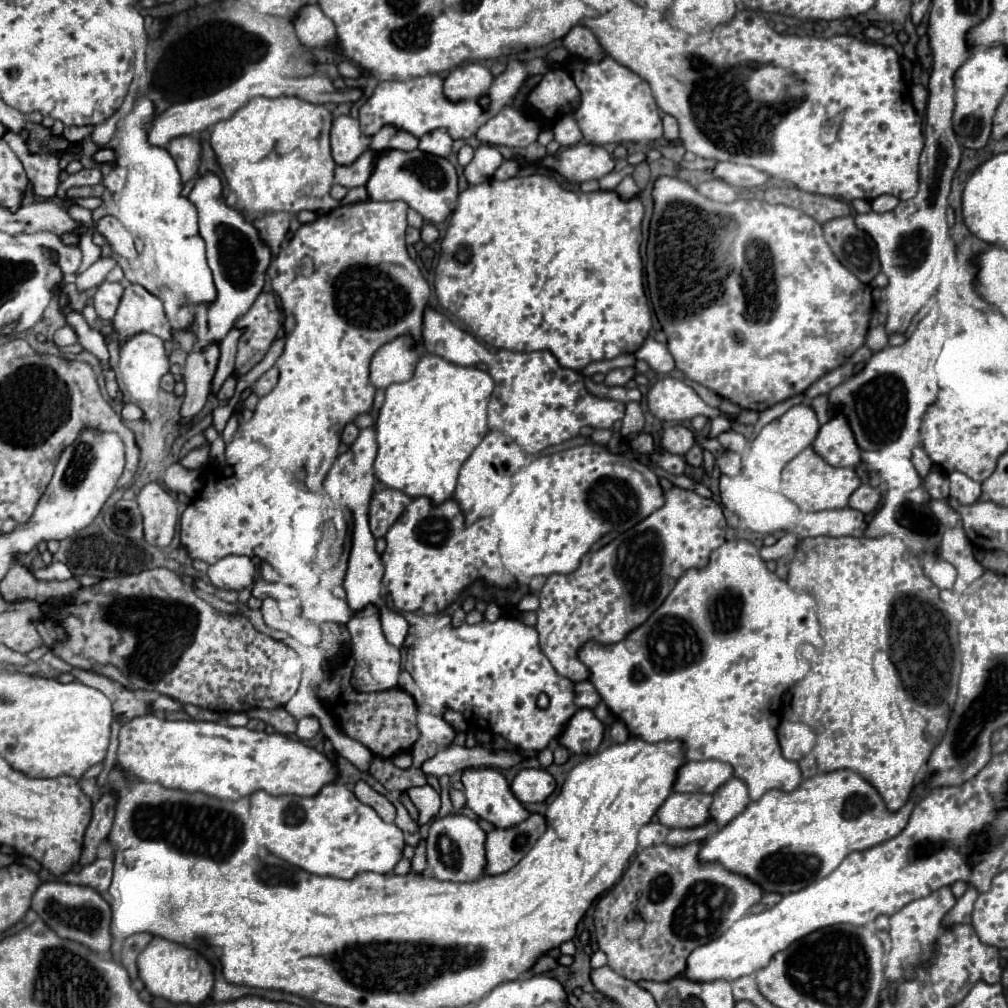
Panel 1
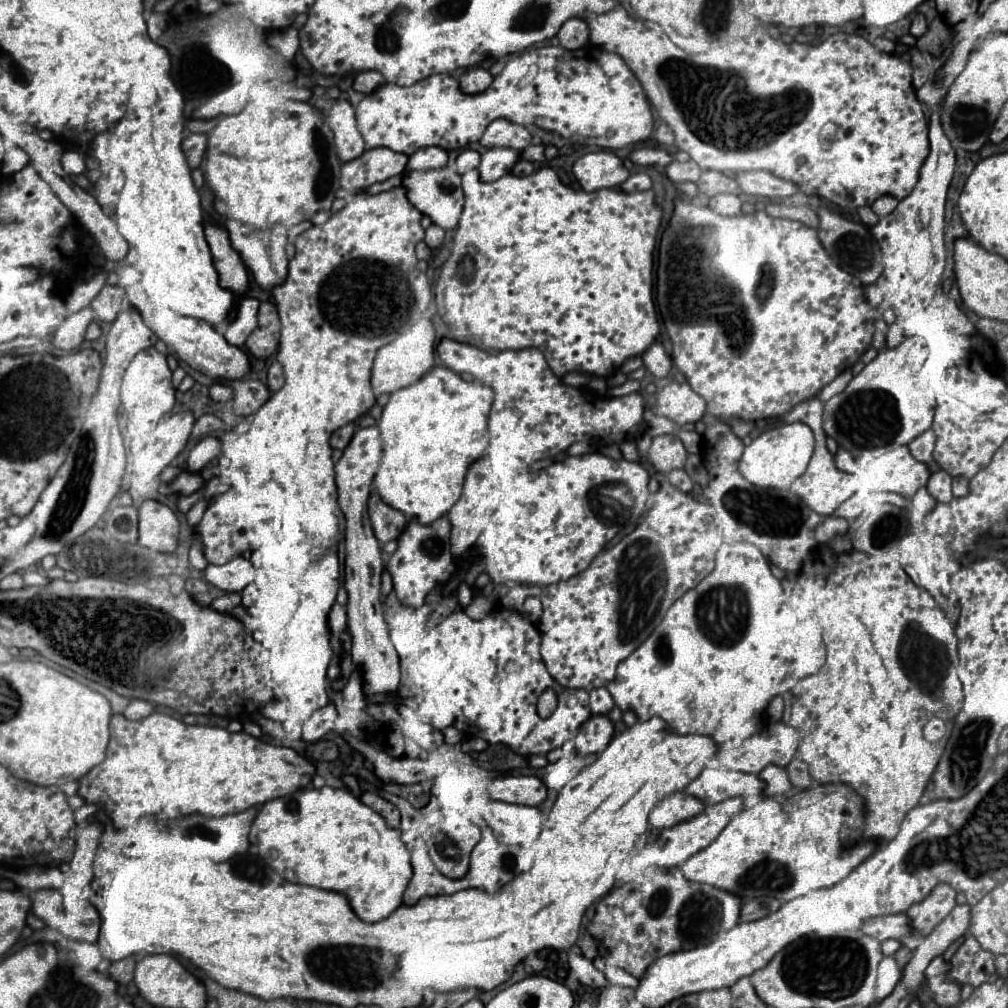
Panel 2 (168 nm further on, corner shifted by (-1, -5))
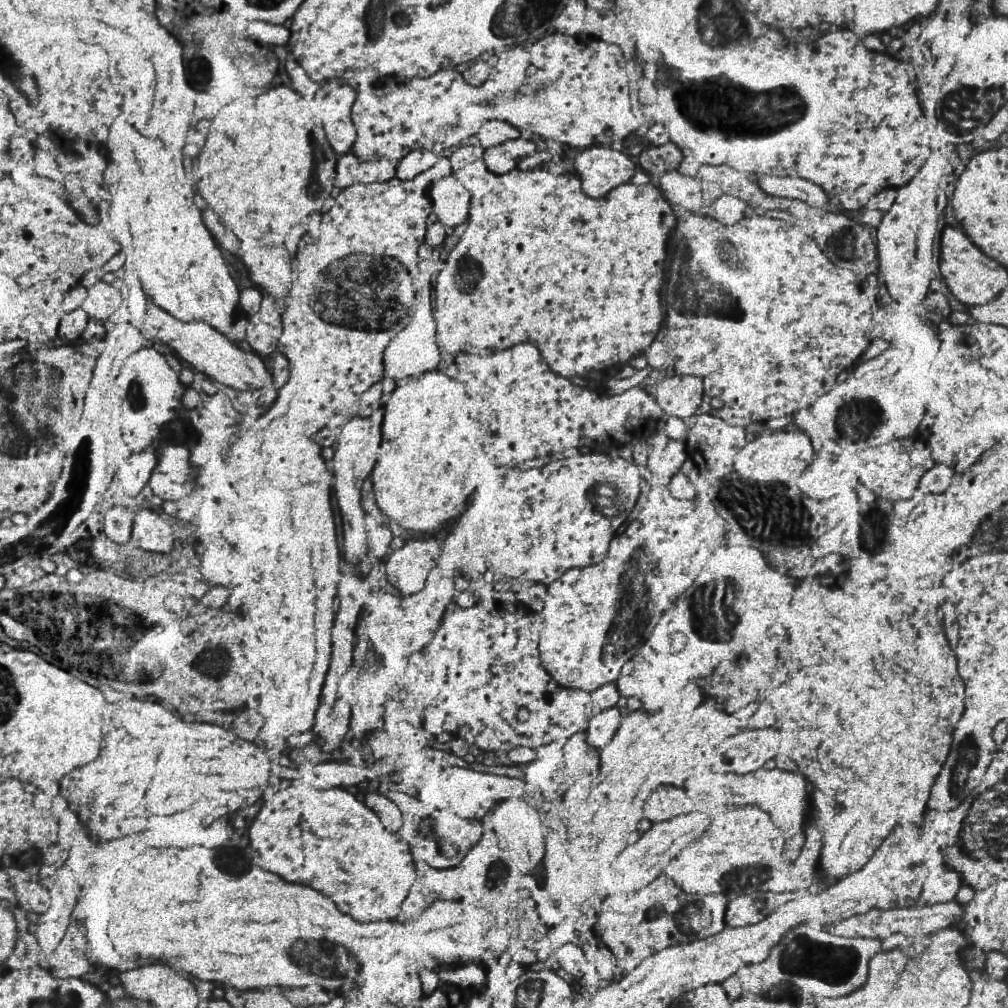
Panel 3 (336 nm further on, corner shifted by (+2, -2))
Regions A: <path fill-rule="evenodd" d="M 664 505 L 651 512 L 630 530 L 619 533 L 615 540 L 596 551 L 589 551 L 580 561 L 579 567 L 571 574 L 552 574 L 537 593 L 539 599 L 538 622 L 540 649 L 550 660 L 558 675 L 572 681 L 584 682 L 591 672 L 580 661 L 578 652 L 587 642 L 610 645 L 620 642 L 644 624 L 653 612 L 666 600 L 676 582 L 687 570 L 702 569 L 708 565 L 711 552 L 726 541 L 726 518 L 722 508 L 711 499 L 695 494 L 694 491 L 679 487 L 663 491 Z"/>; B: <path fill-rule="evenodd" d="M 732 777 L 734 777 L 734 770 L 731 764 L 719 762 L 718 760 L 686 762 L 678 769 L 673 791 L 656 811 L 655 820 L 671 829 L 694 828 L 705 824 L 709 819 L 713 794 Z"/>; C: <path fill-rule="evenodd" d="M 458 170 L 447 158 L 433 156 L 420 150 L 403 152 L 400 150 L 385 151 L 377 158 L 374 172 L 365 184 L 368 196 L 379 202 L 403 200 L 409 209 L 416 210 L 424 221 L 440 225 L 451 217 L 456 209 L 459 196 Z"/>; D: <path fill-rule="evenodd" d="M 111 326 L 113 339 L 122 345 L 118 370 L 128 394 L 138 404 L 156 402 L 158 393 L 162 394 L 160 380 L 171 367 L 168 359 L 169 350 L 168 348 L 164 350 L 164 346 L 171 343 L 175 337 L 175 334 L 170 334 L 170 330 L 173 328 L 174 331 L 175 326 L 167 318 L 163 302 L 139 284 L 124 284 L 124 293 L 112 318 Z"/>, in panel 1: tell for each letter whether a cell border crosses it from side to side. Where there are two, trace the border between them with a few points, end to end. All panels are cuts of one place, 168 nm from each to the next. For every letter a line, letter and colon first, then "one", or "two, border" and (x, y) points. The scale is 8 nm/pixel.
A: one
B: two, border (673, 791), (701, 792), (712, 795)
C: one
D: two, border (166, 343), (157, 335), (142, 330), (121, 344)

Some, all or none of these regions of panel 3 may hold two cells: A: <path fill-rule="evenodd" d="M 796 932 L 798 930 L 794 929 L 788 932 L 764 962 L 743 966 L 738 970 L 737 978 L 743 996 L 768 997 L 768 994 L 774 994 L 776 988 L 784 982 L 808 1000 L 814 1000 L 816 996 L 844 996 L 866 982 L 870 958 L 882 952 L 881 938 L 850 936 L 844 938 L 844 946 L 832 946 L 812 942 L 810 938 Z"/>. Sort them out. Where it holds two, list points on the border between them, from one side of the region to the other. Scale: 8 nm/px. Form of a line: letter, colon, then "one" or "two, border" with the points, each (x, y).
A: one

